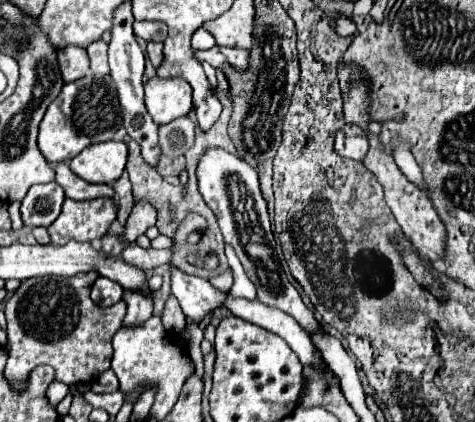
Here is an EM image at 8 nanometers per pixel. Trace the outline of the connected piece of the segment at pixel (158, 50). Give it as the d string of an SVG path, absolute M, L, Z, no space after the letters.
M148 42L148 58L150 58L150 62L158 68L160 64L162 64L162 60L164 60L164 54L162 54L162 44L160 42Z

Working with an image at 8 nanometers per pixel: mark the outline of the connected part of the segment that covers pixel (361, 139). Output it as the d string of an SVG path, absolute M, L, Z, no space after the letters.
M348 126L342 128L334 140L334 150L344 156L344 158L350 158L350 160L358 160L362 162L364 156L368 154L368 136L366 132L360 132L358 128L354 126Z

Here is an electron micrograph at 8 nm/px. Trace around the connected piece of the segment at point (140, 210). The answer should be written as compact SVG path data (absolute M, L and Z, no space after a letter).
M136 202L122 234L128 242L134 242L136 236L144 234L154 224L156 224L156 208L150 204L144 204L144 202Z

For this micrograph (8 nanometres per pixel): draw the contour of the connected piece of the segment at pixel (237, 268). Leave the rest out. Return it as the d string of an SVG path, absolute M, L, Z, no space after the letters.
M226 244L226 256L228 256L228 264L232 268L232 274L234 274L234 286L230 288L230 296L236 296L236 298L246 298L246 300L252 300L256 298L256 288L254 284L250 282L250 278L246 276L240 260L234 256L234 250L230 250L230 246Z

